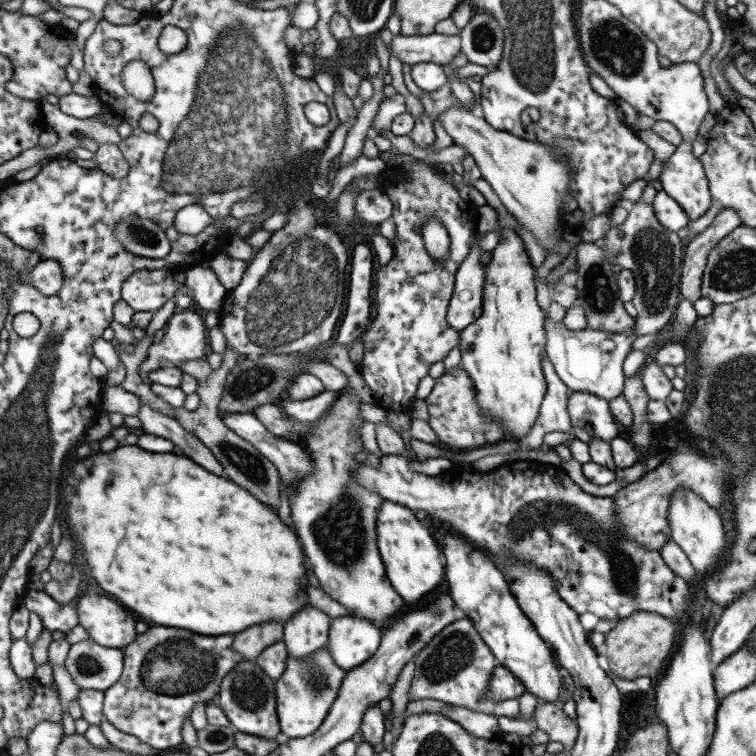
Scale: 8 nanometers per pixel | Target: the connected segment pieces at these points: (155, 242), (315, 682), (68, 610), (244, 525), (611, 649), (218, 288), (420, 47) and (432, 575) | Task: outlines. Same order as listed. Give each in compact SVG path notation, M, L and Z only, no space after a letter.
M139 217L119 219L115 223L115 240L136 257L160 259L170 249L165 233L153 222Z
M327 648L315 650L309 658L293 658L287 654L285 670L274 680L274 700L280 737L303 738L307 734L313 734L326 717L344 676L345 670L341 670L331 660Z
M27 591L24 593L23 606L28 612L39 616L43 629L66 633L78 625L75 603L77 597L78 595L73 597L67 604L60 604L53 596Z
M121 446L109 454L93 454L85 460L75 460L69 466L69 474L61 488L67 526L79 534L83 546L83 558L93 580L99 584L101 590L111 592L115 600L119 600L125 608L133 610L141 618L147 618L159 626L171 628L185 628L201 636L221 636L221 634L237 634L247 626L261 624L261 622L287 622L291 614L299 612L299 608L307 606L307 592L305 592L305 558L295 534L289 530L278 514L265 504L256 500L251 494L233 482L219 478L219 475L209 474L207 470L195 464L191 459L173 456L173 454L151 454L139 450L137 446Z
M635 612L616 620L605 634L606 660L610 672L625 680L638 676L658 677L677 644L679 626L675 620L651 612Z
M207 263L190 265L184 272L184 285L192 290L195 304L207 312L217 311L227 289L217 281Z
M427 34L418 36L397 35L392 38L391 53L402 64L413 65L431 62L437 65L452 65L455 55L460 52L460 36Z
M385 501L376 515L376 546L383 561L385 574L393 590L413 607L431 596L444 577L444 565L441 564L441 552L432 538L430 529L419 522L411 509Z

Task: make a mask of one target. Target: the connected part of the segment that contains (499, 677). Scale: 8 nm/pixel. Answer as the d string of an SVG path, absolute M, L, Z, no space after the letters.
M495 664L489 683L487 683L487 693L483 700L487 702L501 702L501 700L517 699L525 692L523 684L503 666Z

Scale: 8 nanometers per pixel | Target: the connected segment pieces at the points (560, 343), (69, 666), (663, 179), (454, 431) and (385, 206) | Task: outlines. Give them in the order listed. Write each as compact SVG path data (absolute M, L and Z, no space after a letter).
M544 313L545 353L555 374L571 392L595 394L606 401L622 394L625 376L622 364L636 338L635 324L629 332L607 332L593 329L569 330L562 321L553 323Z
M88 638L87 640L70 644L63 667L79 688L104 691L115 684L119 675L121 675L123 670L123 652L119 648L101 646Z
M682 141L674 152L662 161L657 180L662 186L662 191L681 206L688 220L697 220L709 208L711 197L703 167L699 159L693 156L691 149L692 144L690 142Z
M461 364L445 370L435 379L431 392L424 399L427 405L428 425L436 437L450 449L466 451L472 448L495 444L503 438L503 430L497 422L489 422L475 404L475 388Z
M377 189L359 191L353 201L353 214L360 223L376 227L391 214L392 204L387 195Z

